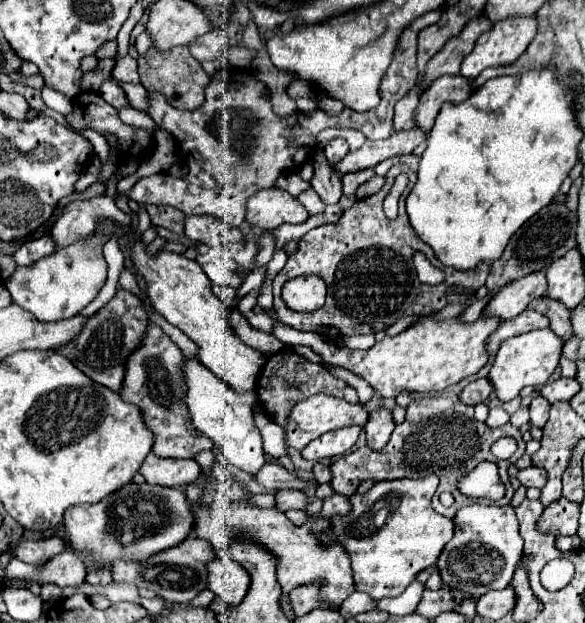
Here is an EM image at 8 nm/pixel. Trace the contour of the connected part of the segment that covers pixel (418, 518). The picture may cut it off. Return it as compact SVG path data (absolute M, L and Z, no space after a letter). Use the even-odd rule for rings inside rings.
M438 477L406 481L378 481L364 495L350 497L352 509L346 515L328 517L330 531L324 533L322 543L340 543L350 555L356 591L368 593L374 601L400 595L420 571L434 565L442 545L454 535L452 519L438 515L432 509L432 495L436 493Z

